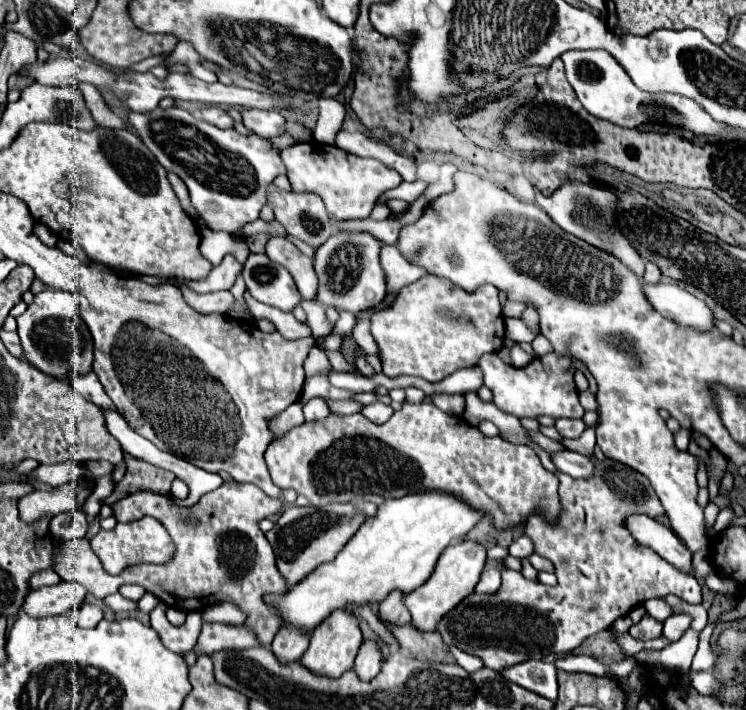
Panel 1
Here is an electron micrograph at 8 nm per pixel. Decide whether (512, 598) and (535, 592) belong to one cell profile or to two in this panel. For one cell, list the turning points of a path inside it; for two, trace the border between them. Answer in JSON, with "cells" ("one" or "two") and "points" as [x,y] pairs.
{"cells":"one","points":[[523,592]]}

